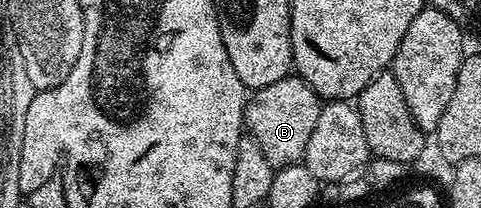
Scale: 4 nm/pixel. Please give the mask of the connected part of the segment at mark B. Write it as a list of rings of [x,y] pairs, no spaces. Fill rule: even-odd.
[[[297,74],[285,75],[272,85],[257,88],[247,98],[244,112],[244,127],[249,138],[255,139],[264,151],[264,157],[276,169],[290,167],[305,156],[308,149],[308,137],[315,128],[323,104],[318,94]]]

